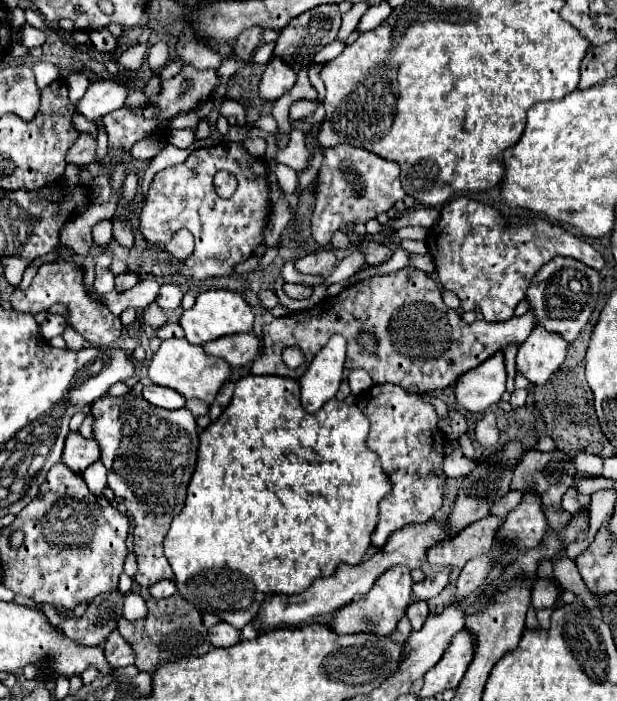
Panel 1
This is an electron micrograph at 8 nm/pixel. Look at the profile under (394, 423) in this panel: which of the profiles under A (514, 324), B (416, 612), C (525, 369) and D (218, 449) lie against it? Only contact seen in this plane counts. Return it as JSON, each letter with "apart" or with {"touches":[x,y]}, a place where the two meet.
{"A":{"touches":[397,385]},"B":"apart","C":"apart","D":{"touches":[381,467]}}

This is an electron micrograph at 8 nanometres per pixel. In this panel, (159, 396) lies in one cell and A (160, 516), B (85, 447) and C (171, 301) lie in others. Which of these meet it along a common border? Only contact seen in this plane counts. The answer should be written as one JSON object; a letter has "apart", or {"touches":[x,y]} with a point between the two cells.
{"A":{"touches":[158,405]},"B":"apart","C":"apart"}

